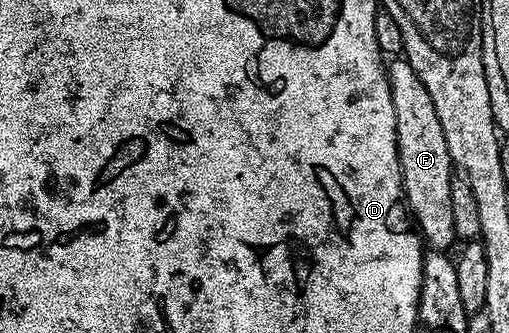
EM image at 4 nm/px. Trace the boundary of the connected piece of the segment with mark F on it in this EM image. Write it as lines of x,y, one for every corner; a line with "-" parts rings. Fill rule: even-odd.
406,59
392,60
387,65
387,78
397,123
397,155
401,163
405,204
426,248
450,250
450,245
457,241
449,199
453,166
449,143
445,143
445,131
441,131
441,119
437,119
437,107
433,107
425,83
417,79
417,71
413,71

